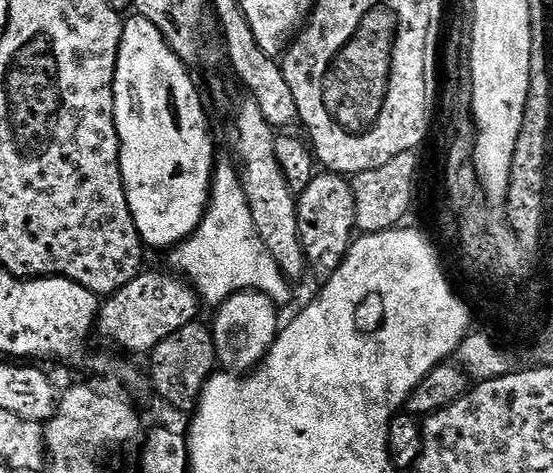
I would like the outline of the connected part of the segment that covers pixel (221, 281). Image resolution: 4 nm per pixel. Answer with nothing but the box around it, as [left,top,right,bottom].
[169,162,291,305]

